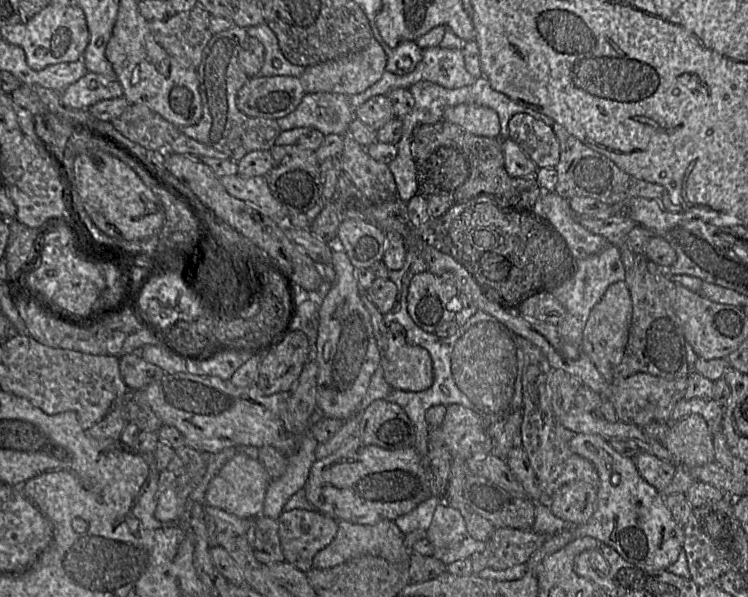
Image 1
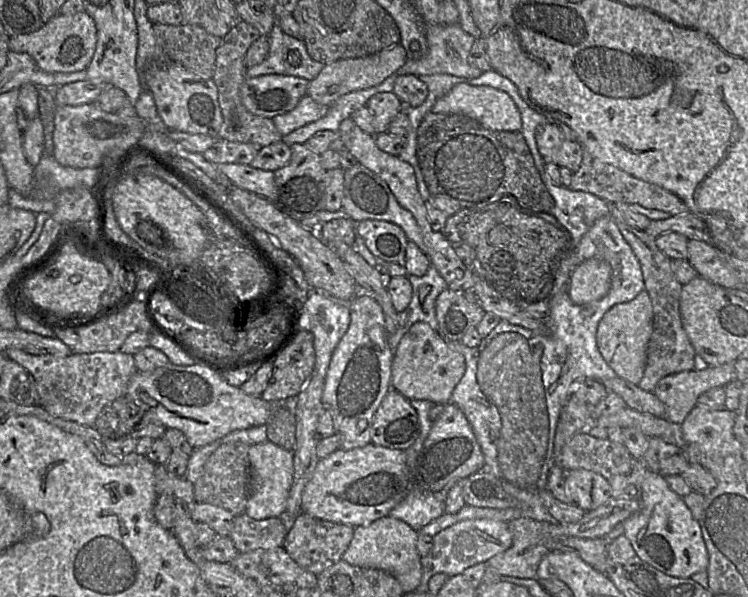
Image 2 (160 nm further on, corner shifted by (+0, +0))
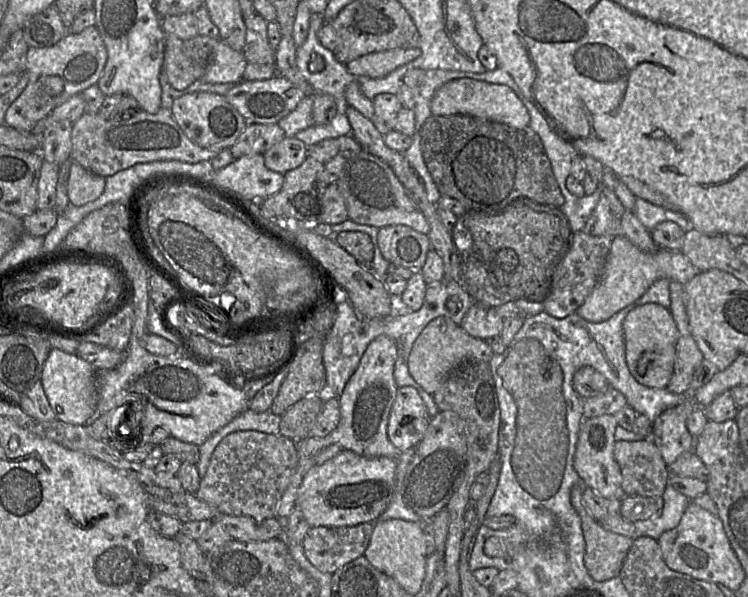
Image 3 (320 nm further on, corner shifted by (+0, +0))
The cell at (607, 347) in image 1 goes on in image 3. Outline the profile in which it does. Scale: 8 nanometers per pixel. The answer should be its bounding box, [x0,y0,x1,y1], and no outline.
[623,303,678,389]

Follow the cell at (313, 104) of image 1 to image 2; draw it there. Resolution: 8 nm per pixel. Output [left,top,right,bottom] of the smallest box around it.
[272,96,329,136]

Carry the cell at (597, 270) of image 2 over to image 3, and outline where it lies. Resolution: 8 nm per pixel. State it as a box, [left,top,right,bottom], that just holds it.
[576,237,699,323]

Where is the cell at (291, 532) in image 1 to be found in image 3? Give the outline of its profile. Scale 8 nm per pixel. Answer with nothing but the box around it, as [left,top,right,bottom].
[301,522,374,574]

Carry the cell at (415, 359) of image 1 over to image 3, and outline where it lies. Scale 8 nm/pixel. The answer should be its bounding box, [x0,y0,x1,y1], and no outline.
[408,316,493,395]

